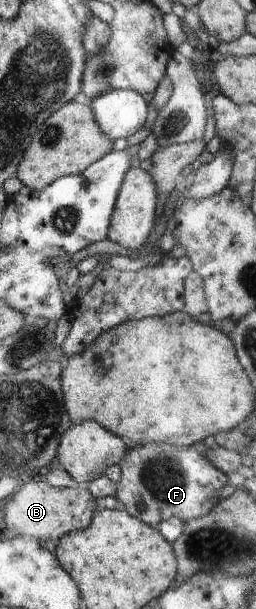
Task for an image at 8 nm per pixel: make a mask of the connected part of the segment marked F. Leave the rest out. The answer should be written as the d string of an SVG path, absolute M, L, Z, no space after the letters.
M154 442L146 445L131 445L128 454L119 464L122 469L122 479L117 483L114 496L119 501L121 509L156 529L159 523L171 519L172 516L184 522L187 519L208 515L214 498L218 498L220 488L226 484L226 473L222 474L207 460L207 457L204 457L206 449L207 446L183 448Z

